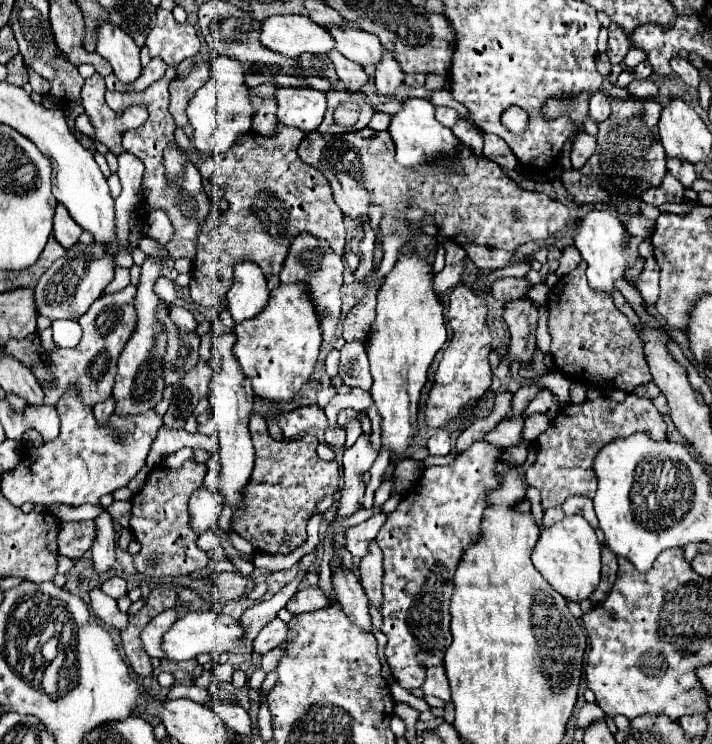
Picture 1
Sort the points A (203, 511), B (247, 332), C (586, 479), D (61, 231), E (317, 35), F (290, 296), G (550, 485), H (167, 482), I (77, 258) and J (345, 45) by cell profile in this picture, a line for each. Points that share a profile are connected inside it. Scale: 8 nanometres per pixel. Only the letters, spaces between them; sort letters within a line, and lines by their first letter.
A
B F
C G
D
E
H
I
J

